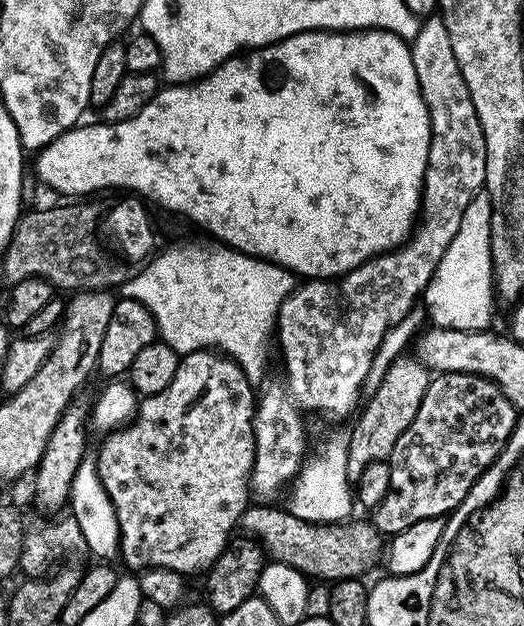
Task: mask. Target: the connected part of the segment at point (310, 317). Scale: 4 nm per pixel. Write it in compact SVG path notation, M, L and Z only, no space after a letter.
M439 16L424 19L419 32L411 40L409 51L431 124L431 140L417 225L404 246L375 256L338 277L302 281L302 286L300 283L293 293L287 296L287 300L283 300L277 313L275 346L276 349L277 346L281 349L285 382L265 380L260 383L253 416L255 460L253 474L249 478L250 487L257 482L267 482L267 478L263 478L263 464L265 470L267 466L271 468L271 464L279 464L279 450L285 454L289 450L289 454L293 454L289 458L285 456L285 460L281 456L281 474L291 479L291 472L299 472L293 462L295 454L307 452L305 418L301 415L301 410L314 410L315 413L326 414L329 418L345 418L358 409L362 401L361 385L366 385L369 369L373 367L373 358L377 355L385 334L397 328L408 316L409 309L416 304L417 298L419 302L424 295L429 281L435 276L435 268L439 268L439 260L443 260L443 252L447 252L447 244L455 240L455 232L459 232L462 226L463 212L467 212L467 204L471 204L482 193L487 172L487 144L483 140L483 128L479 124L475 104L471 104L471 92L467 92L467 80L463 80L463 72L459 72L459 60L455 60L445 21Z

